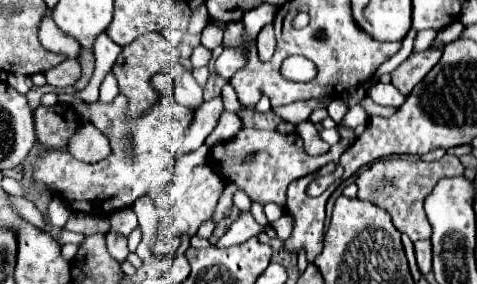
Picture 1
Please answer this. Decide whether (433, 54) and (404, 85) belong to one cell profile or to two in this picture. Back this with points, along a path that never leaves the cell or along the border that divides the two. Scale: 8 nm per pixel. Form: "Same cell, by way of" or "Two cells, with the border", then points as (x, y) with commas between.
Same cell, by way of (426, 67)

